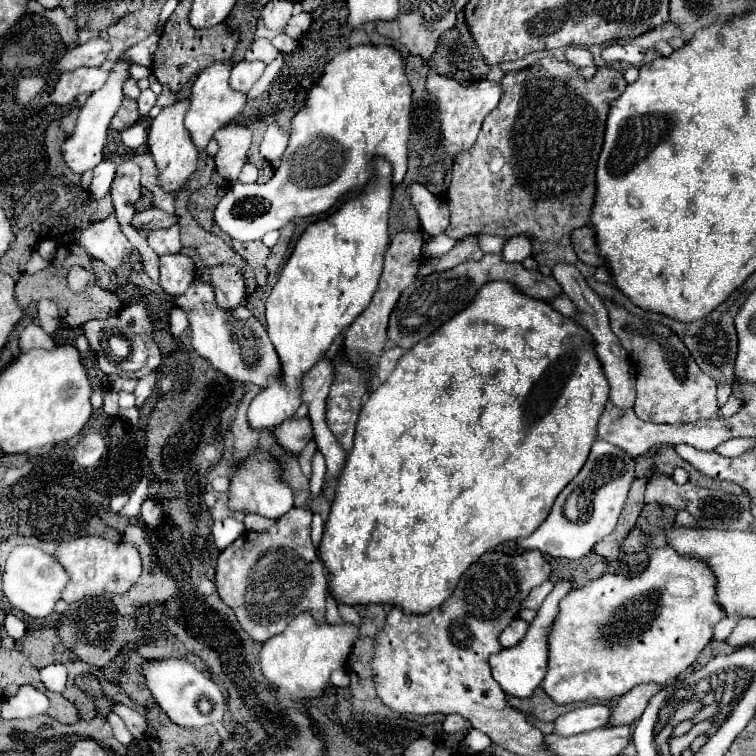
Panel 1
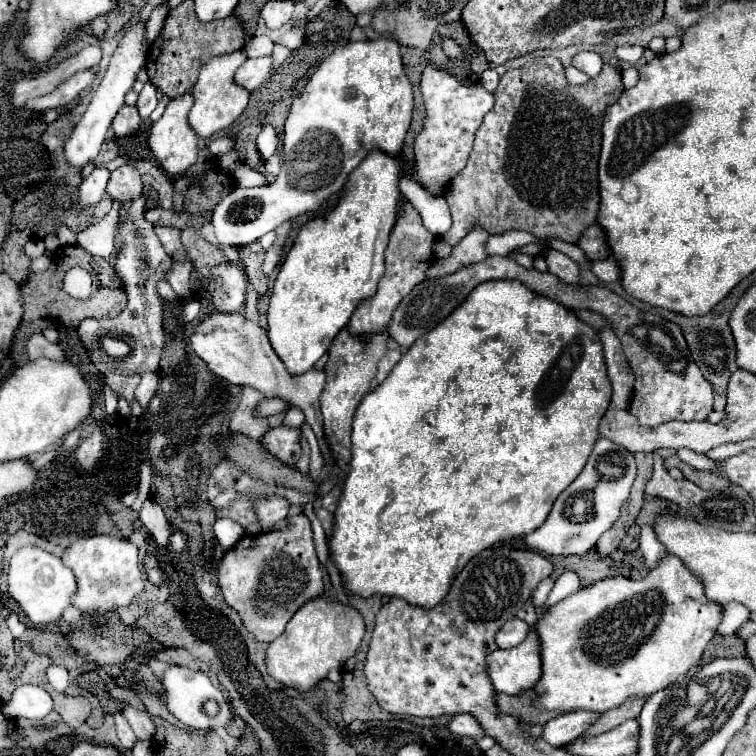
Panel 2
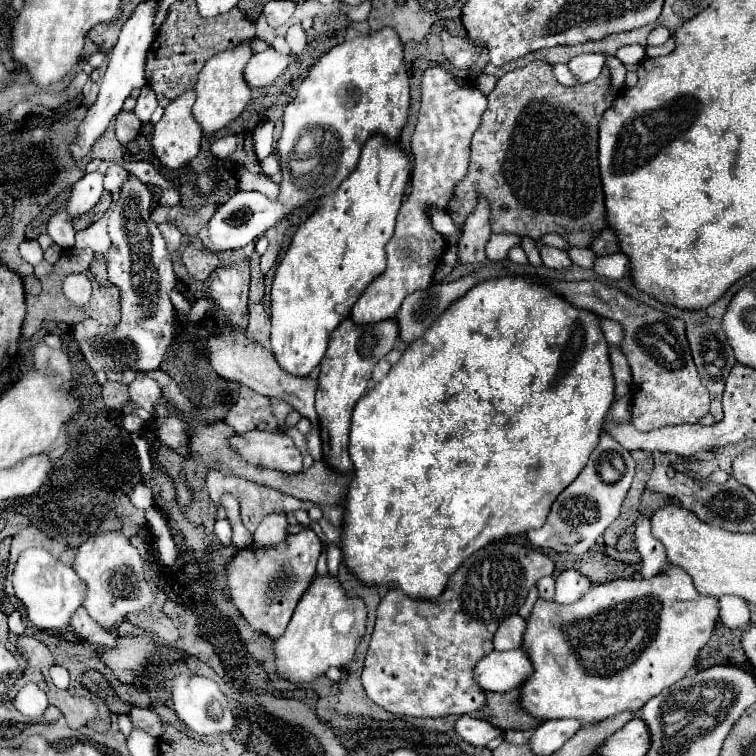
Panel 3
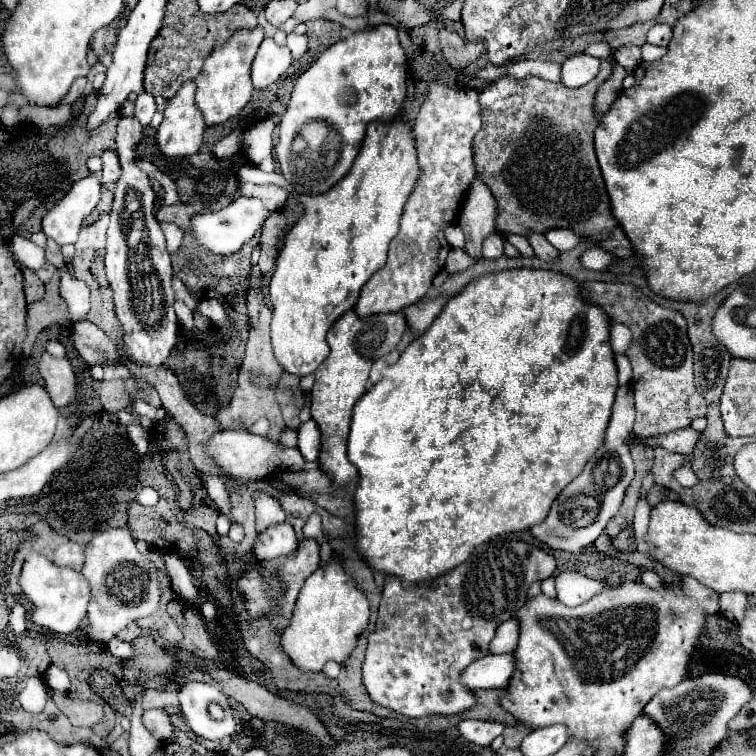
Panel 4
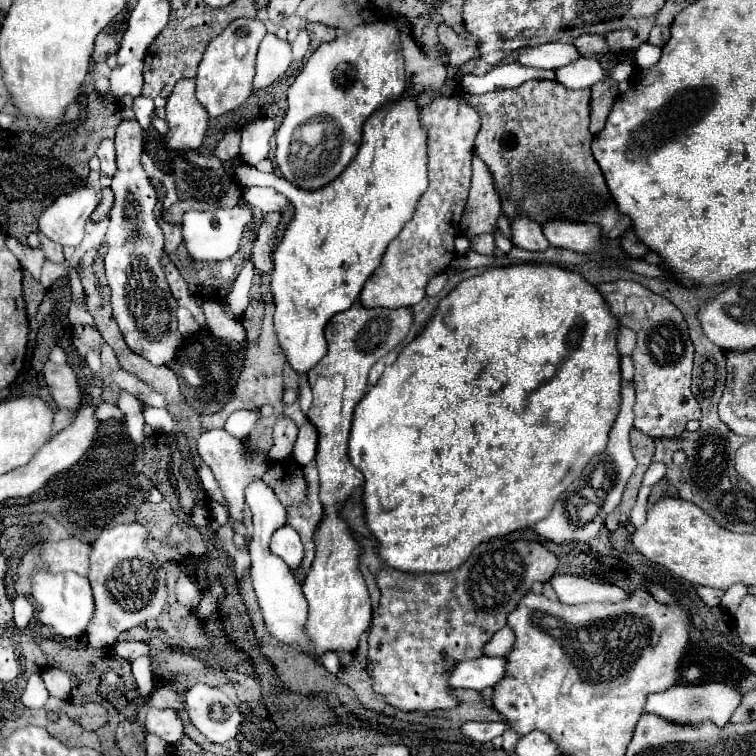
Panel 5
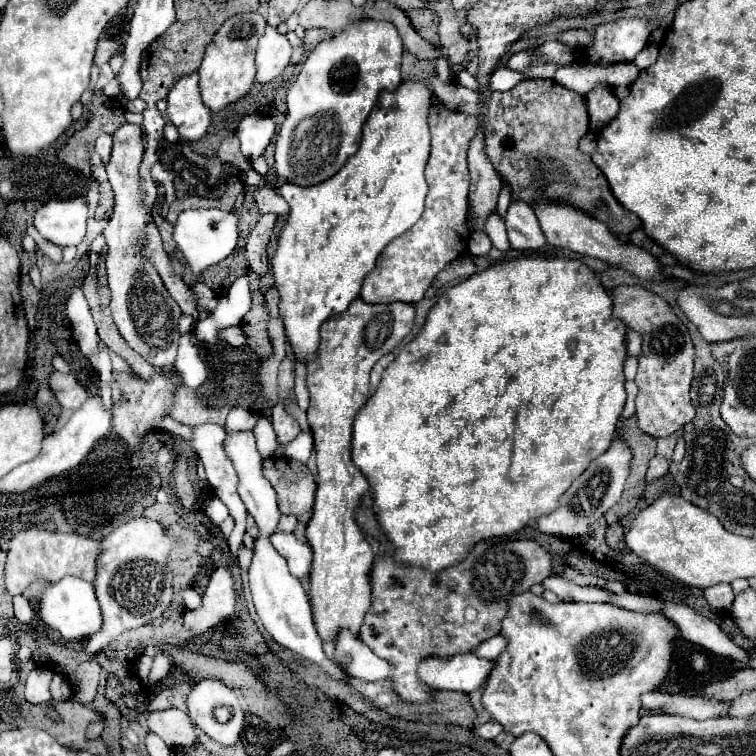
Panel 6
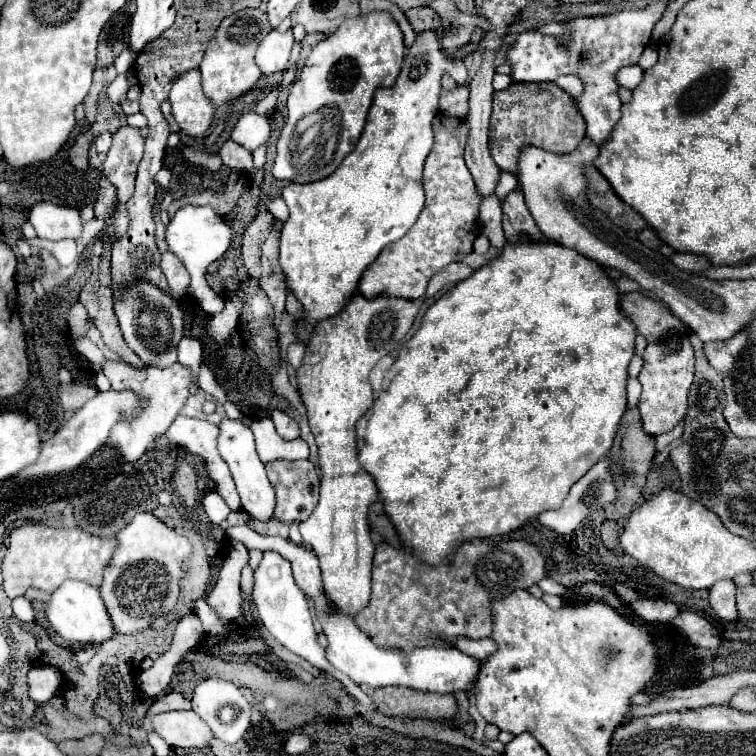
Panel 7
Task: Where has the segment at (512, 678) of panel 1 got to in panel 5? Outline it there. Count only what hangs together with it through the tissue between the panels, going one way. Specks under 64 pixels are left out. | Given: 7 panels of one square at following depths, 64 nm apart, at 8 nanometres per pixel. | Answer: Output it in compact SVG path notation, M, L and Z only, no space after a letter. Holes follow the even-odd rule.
M556 574L548 582L558 594L558 600L566 600L566 604L580 604L580 602L614 602L616 604L616 602L628 600L628 594L618 586L602 586L574 574ZM480 656L474 660L458 662L448 672L448 686L450 688L470 688L470 690L484 690L496 684L504 676L504 658L488 658Z

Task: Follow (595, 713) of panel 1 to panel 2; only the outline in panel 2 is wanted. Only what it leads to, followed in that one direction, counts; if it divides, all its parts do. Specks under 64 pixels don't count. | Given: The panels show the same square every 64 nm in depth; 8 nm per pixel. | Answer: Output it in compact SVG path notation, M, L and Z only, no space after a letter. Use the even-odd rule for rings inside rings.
M572 712L562 714L548 724L544 724L544 730L540 734L540 740L548 742L552 748L564 748L568 740L576 740L592 720L598 720L594 712Z

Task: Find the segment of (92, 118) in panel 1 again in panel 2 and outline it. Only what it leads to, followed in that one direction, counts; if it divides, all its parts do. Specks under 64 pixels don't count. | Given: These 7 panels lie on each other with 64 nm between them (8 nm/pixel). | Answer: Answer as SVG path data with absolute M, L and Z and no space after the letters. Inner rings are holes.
M136 22L128 28L128 32L122 36L116 52L112 54L110 58L110 64L108 64L108 70L100 82L100 86L96 88L94 92L94 98L88 106L88 110L84 112L84 116L80 118L80 122L74 126L74 132L72 136L68 138L68 142L64 144L64 154L66 154L66 160L76 166L76 168L82 168L90 162L94 162L94 158L98 156L100 152L100 144L108 132L108 128L112 126L112 120L116 116L116 112L124 106L124 96L128 90L132 90L132 86L136 84L138 80L138 72L146 66L146 54L148 54L148 38L146 38L146 24L144 22Z

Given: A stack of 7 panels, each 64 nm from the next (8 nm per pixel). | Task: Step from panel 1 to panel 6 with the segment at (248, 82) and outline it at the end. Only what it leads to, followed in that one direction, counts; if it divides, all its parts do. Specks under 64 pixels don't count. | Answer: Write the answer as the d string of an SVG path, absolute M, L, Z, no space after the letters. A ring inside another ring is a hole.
M266 28L266 34L260 38L256 48L256 66L258 76L256 82L270 82L276 76L284 72L284 68L290 64L292 46L284 34L280 34L276 28Z

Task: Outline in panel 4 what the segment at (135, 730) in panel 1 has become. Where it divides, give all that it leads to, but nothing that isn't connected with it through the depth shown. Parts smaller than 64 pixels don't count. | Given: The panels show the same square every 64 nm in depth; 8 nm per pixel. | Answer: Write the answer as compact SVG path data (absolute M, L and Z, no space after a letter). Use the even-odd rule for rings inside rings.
M146 710L142 714L142 722L148 728L148 732L154 738L158 738L160 742L164 742L168 738L174 738L176 726L174 726L174 722L172 722L168 712L164 712L164 710Z

